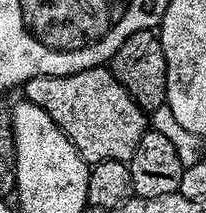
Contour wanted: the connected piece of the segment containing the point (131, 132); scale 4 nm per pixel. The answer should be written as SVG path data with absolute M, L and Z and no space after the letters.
M106 66L80 70L67 76L32 78L24 85L24 96L42 108L49 123L67 136L74 149L91 165L101 160L129 162L136 146L140 146L140 138L148 130L147 113Z

